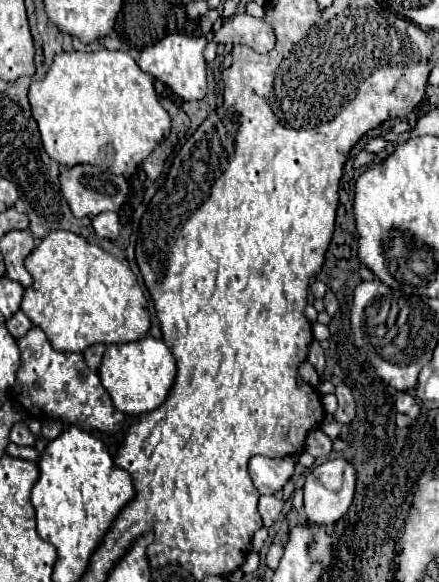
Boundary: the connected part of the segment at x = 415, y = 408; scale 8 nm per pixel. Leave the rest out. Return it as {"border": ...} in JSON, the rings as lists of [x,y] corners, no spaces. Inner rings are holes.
{"border":[[[401,393],[397,397],[397,401],[395,401],[395,407],[397,407],[399,413],[405,413],[405,415],[409,415],[413,419],[421,413],[421,407],[419,407],[417,399],[413,395],[409,395],[409,393]]]}

